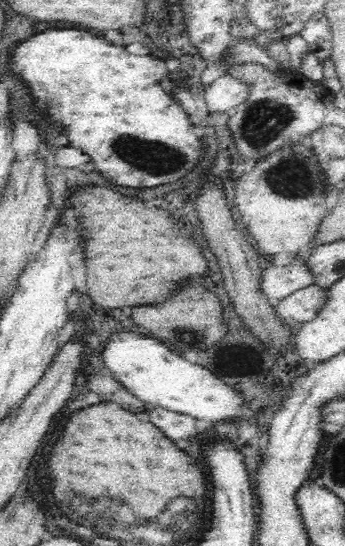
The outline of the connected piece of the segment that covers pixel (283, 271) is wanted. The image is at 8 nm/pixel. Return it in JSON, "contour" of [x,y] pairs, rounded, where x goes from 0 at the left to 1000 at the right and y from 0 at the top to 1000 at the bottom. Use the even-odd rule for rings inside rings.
{"contour":[[[861,471],[835,487],[783,485],[762,495],[757,529],[780,546],[803,546],[812,551],[907,520],[916,520],[907,493]]]}

